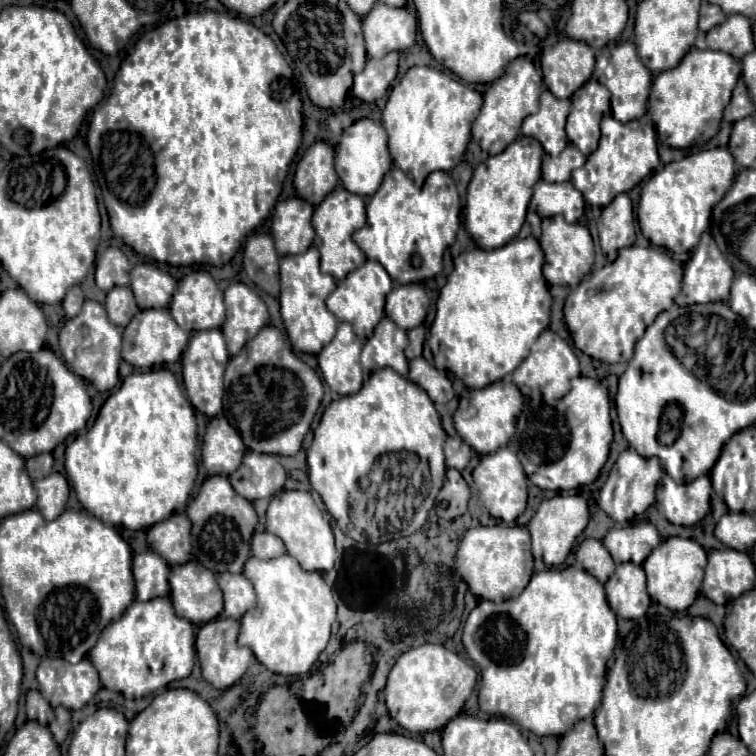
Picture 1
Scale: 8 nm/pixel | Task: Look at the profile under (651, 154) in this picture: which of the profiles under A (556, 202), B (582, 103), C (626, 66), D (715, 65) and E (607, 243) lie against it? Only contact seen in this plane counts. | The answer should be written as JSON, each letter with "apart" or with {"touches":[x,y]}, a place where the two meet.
{"A":{"touches":[579,191]},"B":{"touches":[600,134]},"C":{"touches":[622,122]},"D":{"touches":[656,133]},"E":{"touches":[613,198]}}

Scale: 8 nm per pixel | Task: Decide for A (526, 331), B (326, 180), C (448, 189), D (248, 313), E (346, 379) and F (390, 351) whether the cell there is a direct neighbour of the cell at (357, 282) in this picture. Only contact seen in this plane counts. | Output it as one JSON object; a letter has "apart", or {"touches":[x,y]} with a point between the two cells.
{"A":"apart","B":"apart","C":{"touches":[383,267]},"D":"apart","E":{"touches":[353,331]},"F":{"touches":[376,325]}}

